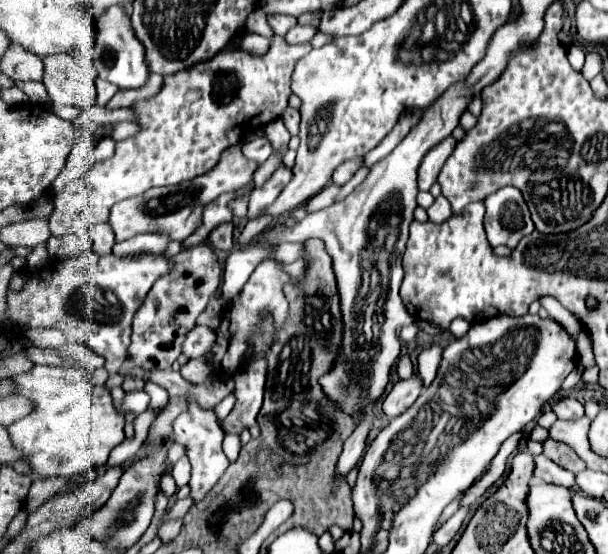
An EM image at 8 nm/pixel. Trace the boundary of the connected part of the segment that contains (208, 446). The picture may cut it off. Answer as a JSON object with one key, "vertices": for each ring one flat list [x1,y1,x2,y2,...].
{"vertices":[[192,403,188,411,174,421,174,441,180,441,186,447,186,455,192,463,190,487,192,487,192,497,196,501,200,501,216,485,216,481,224,475,226,467,230,465,222,451,222,439,224,439,224,431,220,427,214,409,204,409,198,403]]}

